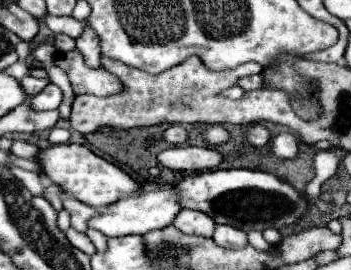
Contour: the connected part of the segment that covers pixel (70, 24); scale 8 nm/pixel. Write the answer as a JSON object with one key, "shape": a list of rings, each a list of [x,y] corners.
{"shape":[[[45,16],[45,24],[51,32],[63,32],[71,38],[77,38],[81,32],[81,22],[75,18],[55,18],[55,16]]]}

